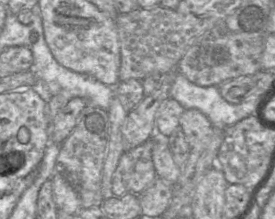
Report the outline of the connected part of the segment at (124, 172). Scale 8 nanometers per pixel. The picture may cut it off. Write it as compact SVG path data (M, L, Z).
M153 138L122 154L112 178L112 196L139 195L157 178L152 147Z

